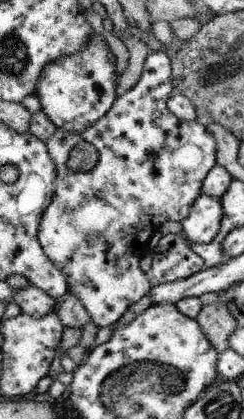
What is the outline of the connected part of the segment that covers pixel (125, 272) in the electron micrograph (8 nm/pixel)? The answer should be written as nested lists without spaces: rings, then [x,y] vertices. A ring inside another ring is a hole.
[[[161,50],[150,51],[135,87],[118,97],[103,118],[81,133],[57,129],[44,141],[55,163],[55,191],[40,222],[40,244],[45,255],[64,272],[69,291],[83,303],[90,320],[99,328],[119,321],[131,305],[149,294],[152,285],[140,261],[150,253],[152,235],[159,232],[165,221],[182,222],[189,217],[204,182],[217,164],[217,140],[208,127],[198,120],[177,119],[169,111],[168,101],[174,94],[172,81],[171,56]],[[79,141],[91,143],[99,153],[97,165],[87,173],[75,173],[67,165],[69,153]]]

